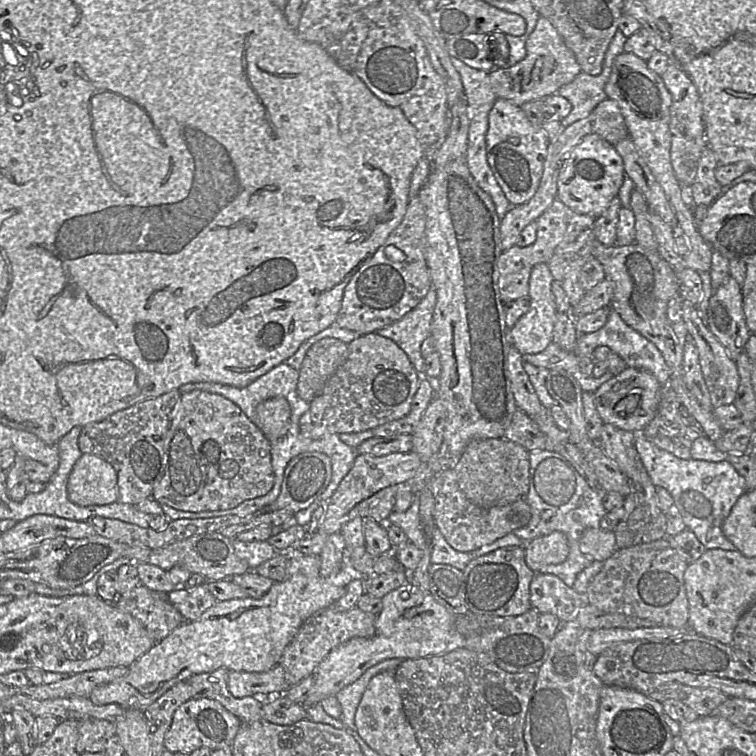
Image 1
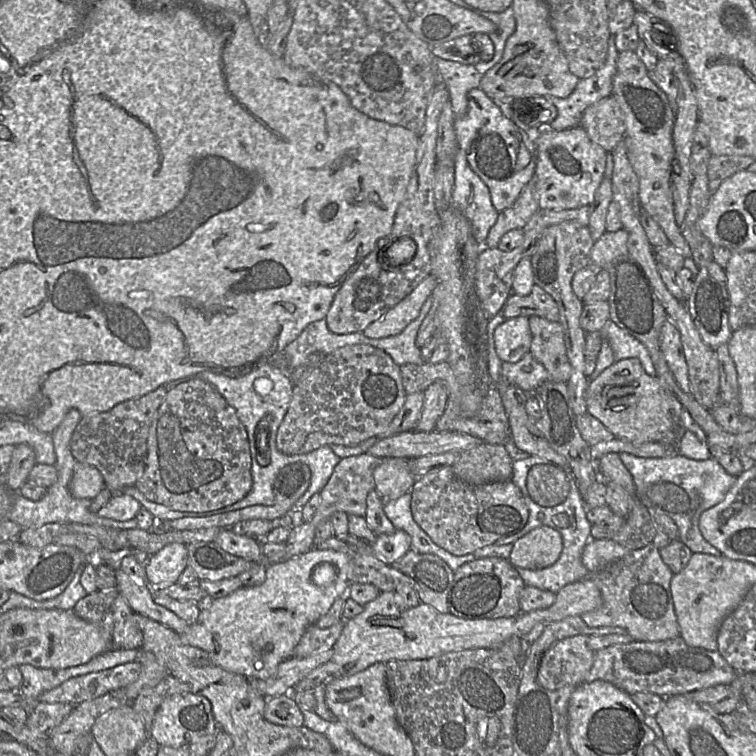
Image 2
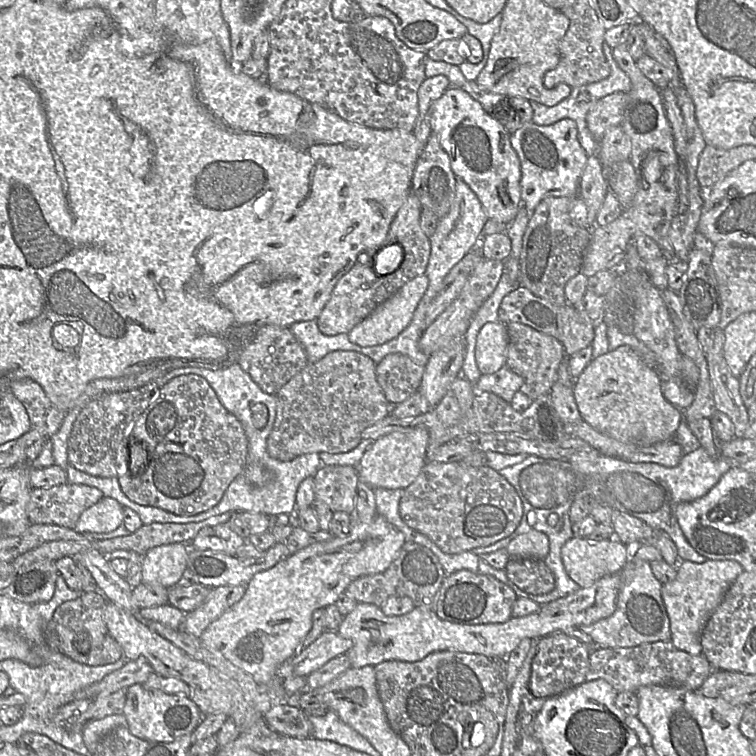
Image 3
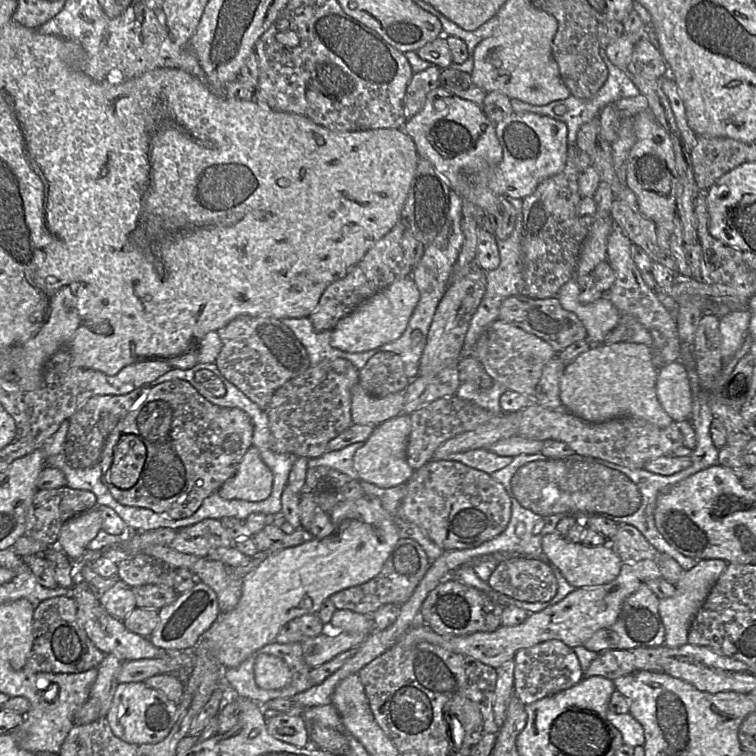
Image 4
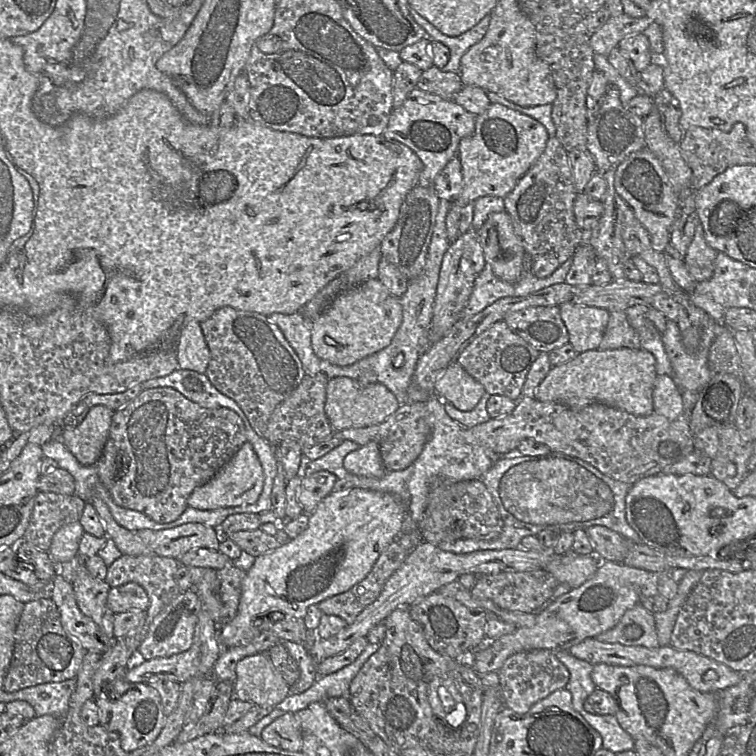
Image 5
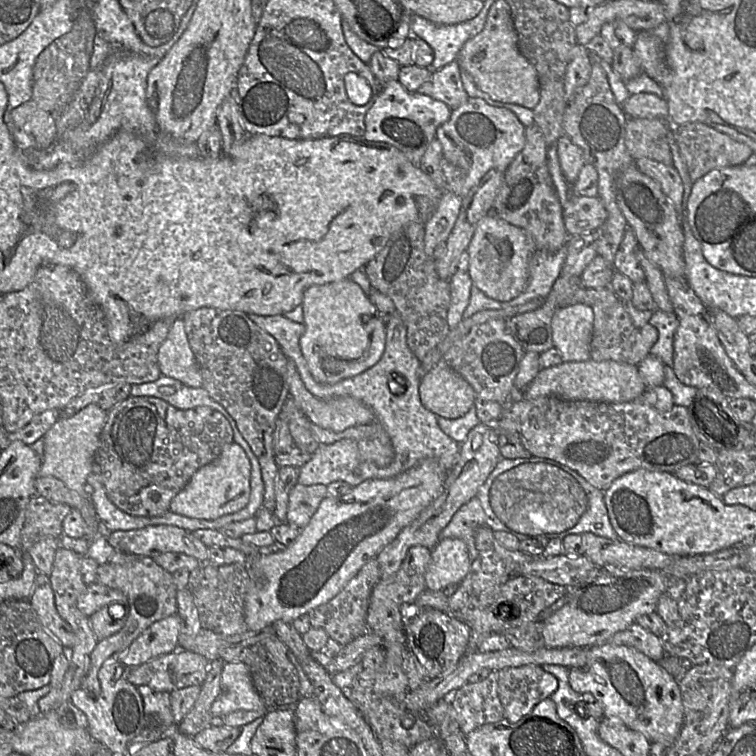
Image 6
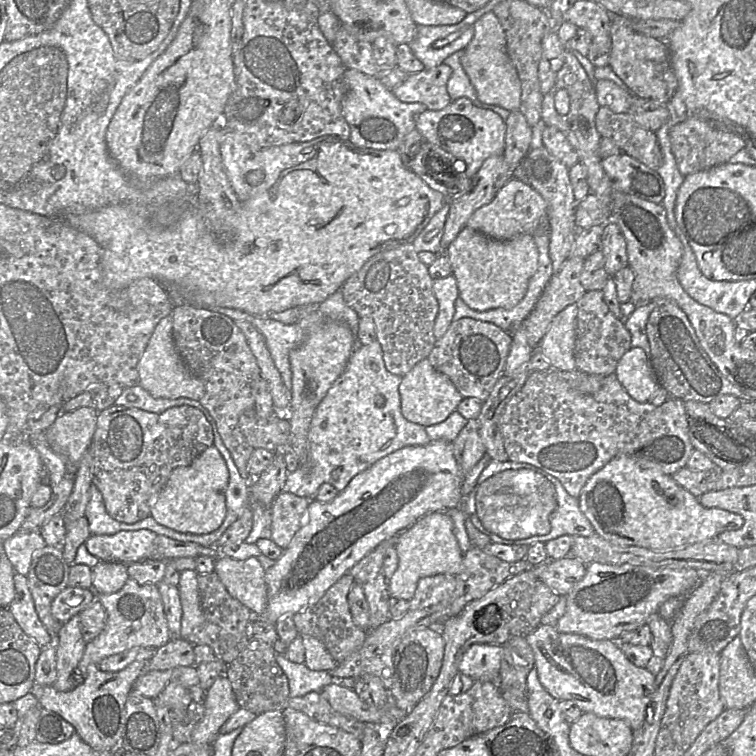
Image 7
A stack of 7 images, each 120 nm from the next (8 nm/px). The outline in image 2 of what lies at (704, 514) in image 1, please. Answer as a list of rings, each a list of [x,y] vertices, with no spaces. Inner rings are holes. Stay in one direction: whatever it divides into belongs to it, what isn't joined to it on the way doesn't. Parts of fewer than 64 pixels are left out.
[[[619,453],[619,455],[621,461],[632,475],[636,498],[650,510],[653,517],[656,512],[663,512],[669,516],[678,527],[678,539],[688,546],[693,553],[721,555],[720,551],[703,537],[699,529],[699,520],[704,511],[717,505],[725,498],[736,481],[735,476],[729,474],[713,458],[694,460],[680,454],[673,454],[663,458],[644,458],[628,453]]]

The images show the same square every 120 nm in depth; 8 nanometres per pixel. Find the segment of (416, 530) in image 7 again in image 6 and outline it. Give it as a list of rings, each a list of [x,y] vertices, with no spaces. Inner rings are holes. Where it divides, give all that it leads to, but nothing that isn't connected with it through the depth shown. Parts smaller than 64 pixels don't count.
[[[443,538],[431,549],[425,581],[426,590],[445,590],[457,586],[468,574],[471,558],[458,538]]]

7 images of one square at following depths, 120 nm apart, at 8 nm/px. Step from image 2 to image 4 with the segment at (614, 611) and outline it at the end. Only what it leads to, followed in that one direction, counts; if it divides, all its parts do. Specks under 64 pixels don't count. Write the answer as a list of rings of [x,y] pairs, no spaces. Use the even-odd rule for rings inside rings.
[[[643,583],[623,602],[617,620],[596,631],[582,646],[598,654],[608,650],[627,650],[638,647],[660,647],[665,642],[665,629],[658,611],[659,598]]]

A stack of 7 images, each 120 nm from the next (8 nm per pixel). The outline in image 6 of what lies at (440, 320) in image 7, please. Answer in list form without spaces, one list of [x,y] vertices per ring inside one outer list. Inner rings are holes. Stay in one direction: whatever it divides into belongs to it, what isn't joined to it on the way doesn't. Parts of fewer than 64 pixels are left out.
[[[456,271],[447,281],[449,285],[450,304],[447,312],[447,324],[453,329],[461,321],[468,305],[473,283],[467,272]]]

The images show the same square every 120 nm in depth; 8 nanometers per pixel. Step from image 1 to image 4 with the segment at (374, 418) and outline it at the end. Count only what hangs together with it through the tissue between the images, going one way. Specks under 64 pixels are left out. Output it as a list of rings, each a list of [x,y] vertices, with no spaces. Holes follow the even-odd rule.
[[[324,359],[282,385],[267,409],[271,449],[307,459],[325,454],[327,444],[353,424],[351,390],[358,384],[358,375],[359,370],[346,359]]]

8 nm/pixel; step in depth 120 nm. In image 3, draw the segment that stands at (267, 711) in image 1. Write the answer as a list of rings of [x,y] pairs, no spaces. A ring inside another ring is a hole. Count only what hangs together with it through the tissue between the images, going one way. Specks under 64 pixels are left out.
[[[273,702],[264,717],[268,726],[279,734],[300,739],[311,737],[311,724],[307,715],[297,707]]]

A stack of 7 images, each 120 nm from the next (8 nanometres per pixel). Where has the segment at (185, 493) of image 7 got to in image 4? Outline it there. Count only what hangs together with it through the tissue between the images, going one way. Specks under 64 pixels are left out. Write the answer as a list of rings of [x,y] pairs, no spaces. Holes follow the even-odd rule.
[[[256,447],[248,448],[235,474],[217,490],[221,498],[259,502],[267,499],[272,490],[273,474],[263,462]]]

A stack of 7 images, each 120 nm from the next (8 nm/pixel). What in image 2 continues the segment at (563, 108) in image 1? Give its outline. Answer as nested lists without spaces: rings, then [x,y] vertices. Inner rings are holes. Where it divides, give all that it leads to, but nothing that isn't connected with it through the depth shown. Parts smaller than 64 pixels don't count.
[[[544,97],[514,98],[509,118],[522,130],[540,130],[557,117],[557,108]]]

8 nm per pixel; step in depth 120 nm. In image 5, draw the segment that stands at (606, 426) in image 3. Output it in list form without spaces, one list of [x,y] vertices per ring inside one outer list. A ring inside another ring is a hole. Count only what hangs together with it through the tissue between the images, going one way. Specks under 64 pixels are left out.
[[[631,348],[589,350],[553,366],[534,392],[534,399],[581,408],[593,403],[624,410],[636,416],[654,413],[652,391],[656,378],[655,358],[648,351]]]

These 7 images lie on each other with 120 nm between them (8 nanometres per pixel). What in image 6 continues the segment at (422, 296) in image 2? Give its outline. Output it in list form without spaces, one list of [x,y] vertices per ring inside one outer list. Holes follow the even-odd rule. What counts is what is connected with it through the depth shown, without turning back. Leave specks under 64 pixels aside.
[[[345,278],[312,286],[305,290],[300,306],[305,325],[299,341],[300,349],[317,383],[336,384],[378,362],[385,348],[385,317],[372,317],[378,310],[358,283]]]

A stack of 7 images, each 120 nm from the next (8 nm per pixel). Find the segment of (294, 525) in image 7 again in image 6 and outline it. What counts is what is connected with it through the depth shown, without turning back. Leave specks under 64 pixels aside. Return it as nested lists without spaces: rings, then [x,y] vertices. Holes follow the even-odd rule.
[[[296,484],[289,493],[288,511],[285,522],[303,529],[327,496],[327,485],[305,486]]]

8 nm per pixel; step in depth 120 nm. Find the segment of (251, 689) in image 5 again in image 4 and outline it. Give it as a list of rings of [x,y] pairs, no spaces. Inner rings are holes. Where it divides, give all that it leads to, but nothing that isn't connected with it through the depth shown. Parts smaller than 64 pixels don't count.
[[[260,654],[254,663],[254,679],[261,689],[279,690],[289,685],[291,672],[281,659]]]

